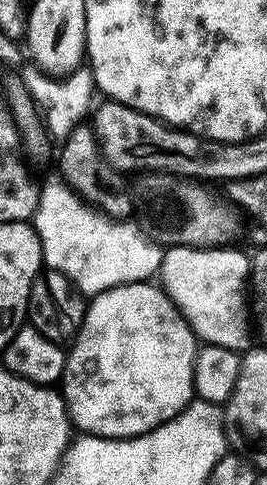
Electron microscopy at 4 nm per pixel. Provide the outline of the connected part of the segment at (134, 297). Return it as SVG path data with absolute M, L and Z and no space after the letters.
M117 285L88 302L85 321L68 346L65 370L59 382L69 420L81 428L82 434L110 439L140 437L182 413L194 400L193 361L199 348L198 338L164 288L154 285Z

